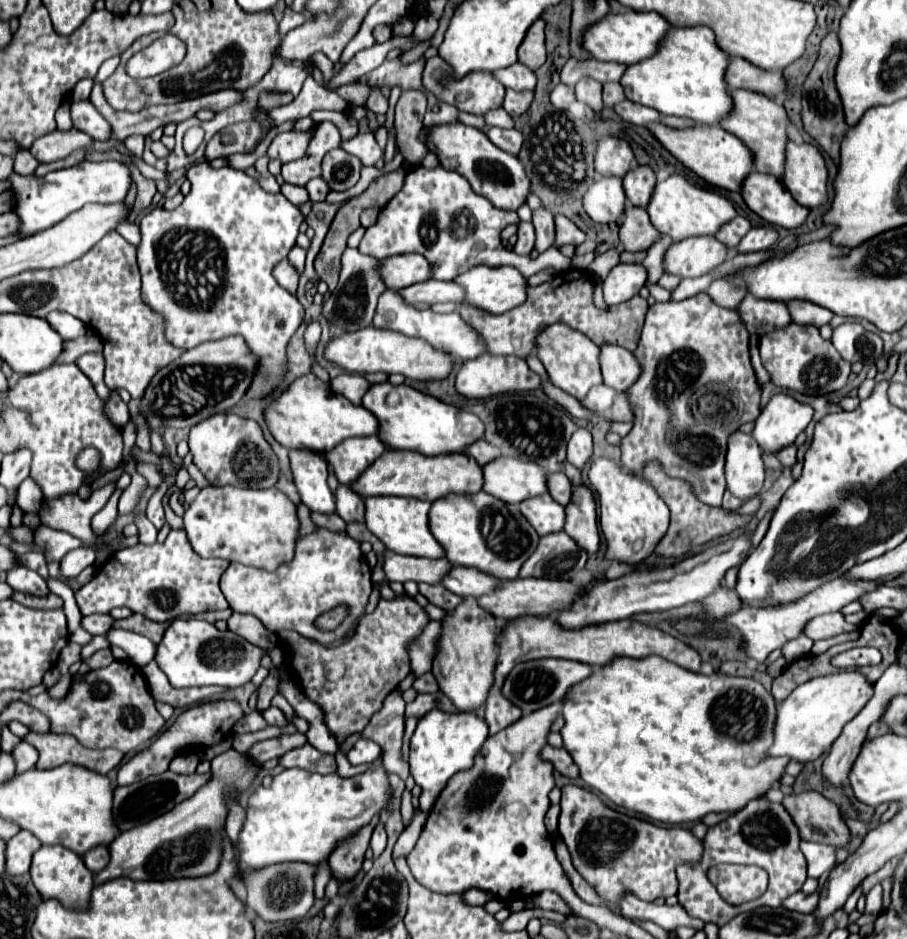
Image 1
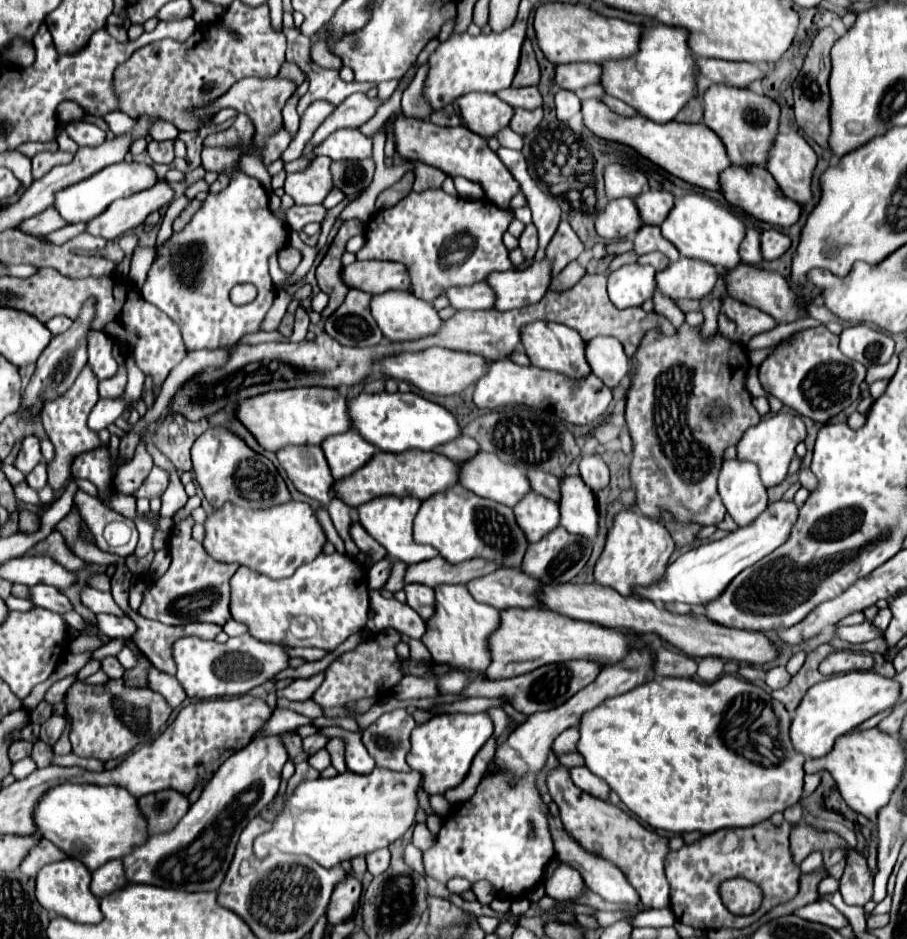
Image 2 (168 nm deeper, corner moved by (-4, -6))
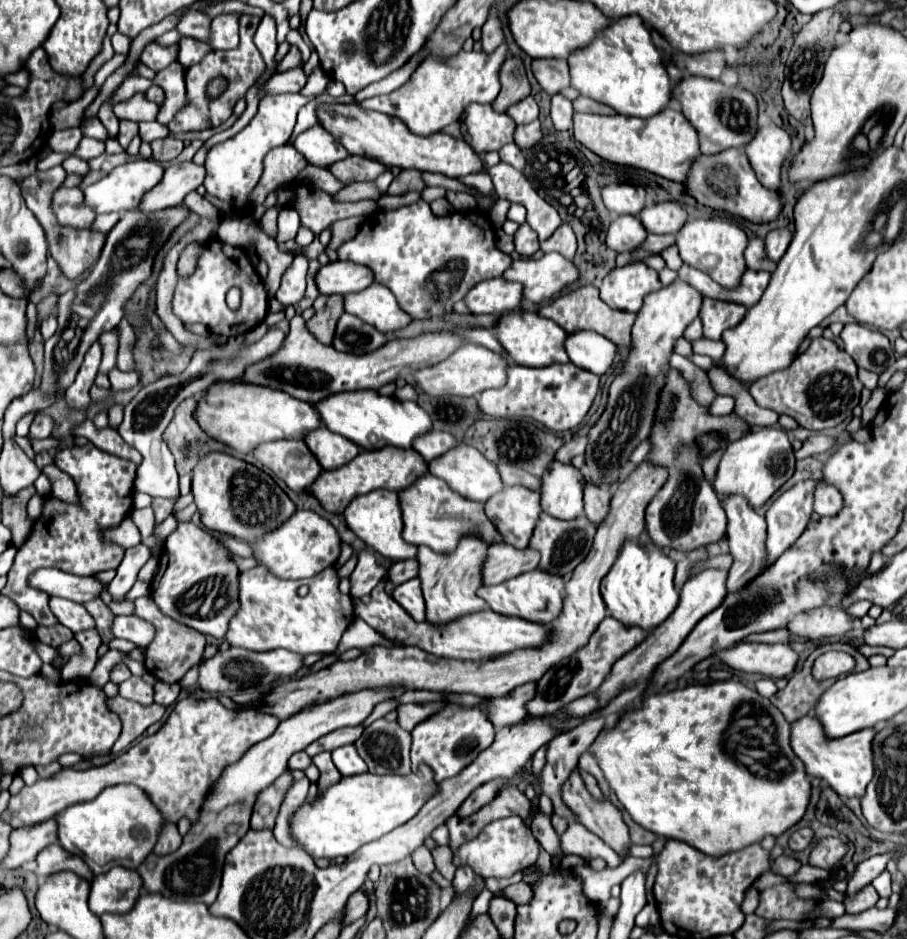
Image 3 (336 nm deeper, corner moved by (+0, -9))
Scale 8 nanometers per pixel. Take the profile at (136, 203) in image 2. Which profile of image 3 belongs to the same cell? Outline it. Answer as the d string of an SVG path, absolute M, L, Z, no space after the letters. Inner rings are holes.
M184 162L178 166L170 166L160 184L156 184L150 192L146 192L136 210L140 212L156 212L180 206L184 196L196 190L206 176L204 166L196 166L194 162Z

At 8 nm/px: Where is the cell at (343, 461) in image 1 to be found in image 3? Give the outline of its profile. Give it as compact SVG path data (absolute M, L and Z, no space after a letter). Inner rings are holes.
M318 428L316 432L310 432L304 442L324 470L342 468L360 454L360 448L354 442L336 432L330 432L328 428Z

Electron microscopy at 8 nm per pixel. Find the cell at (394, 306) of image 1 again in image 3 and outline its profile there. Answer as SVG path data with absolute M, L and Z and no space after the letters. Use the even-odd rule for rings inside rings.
M372 284L362 292L346 294L344 310L352 312L354 316L358 316L360 320L384 334L402 330L414 320L398 306L392 292L382 284Z

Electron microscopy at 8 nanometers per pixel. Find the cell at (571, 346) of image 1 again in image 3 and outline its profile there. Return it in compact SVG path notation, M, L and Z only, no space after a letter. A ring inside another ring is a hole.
M512 310L504 316L500 316L500 320L498 320L498 342L504 346L508 356L520 366L544 368L550 364L570 362L566 348L564 348L566 338L568 338L568 334L556 322L552 322L548 318L540 318L536 312L530 312L530 310L526 310L526 312Z

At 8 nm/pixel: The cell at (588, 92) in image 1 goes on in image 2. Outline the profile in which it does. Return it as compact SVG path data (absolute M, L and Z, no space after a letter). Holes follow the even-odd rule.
M598 99L582 101L582 115L584 115L584 125L596 137L632 147L642 157L650 159L654 165L662 167L664 171L672 173L674 177L678 177L690 185L718 191L718 175L720 175L720 171L724 171L724 167L730 165L720 137L716 137L716 133L702 123L670 121L670 123L660 125L642 115L638 117L638 121L628 121L626 117L612 113Z

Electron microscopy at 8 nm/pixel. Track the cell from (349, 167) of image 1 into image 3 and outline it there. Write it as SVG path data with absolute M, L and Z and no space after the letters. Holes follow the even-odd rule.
M348 156L336 164L330 166L330 172L342 182L342 184L352 184L352 182L366 182L378 178L386 166L382 166L376 160L364 158L364 156Z

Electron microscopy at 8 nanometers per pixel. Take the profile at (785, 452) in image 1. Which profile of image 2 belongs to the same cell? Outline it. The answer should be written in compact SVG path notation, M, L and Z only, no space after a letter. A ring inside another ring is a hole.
M810 469L800 471L800 483L802 483L802 487L808 489L808 491L816 491L816 487L818 487L818 479L814 477L814 473L812 473Z

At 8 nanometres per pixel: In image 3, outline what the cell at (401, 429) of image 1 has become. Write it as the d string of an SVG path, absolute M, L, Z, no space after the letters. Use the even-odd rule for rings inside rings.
M356 390L328 396L328 400L316 404L316 410L320 412L322 422L328 430L346 436L364 450L380 450L384 446L412 448L412 442L418 436L424 436L432 430L428 412L416 402L400 402L392 396L380 396L374 390Z

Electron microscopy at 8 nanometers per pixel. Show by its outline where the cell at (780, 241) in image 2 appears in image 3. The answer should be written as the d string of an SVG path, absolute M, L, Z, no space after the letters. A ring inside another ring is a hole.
M786 228L768 232L768 236L766 236L764 242L766 242L766 254L770 256L770 260L778 262L778 260L784 256L790 240L792 240L792 234L790 234Z

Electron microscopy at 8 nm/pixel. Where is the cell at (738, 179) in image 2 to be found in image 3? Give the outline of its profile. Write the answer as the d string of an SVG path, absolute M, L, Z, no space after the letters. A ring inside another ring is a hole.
M726 150L716 156L702 154L700 160L696 160L692 170L688 172L688 182L684 186L688 194L692 194L700 204L710 206L714 210L726 210L734 216L746 218L756 224L772 222L782 212L782 202L778 192L772 192L758 182L754 168L750 166L746 154L740 150Z

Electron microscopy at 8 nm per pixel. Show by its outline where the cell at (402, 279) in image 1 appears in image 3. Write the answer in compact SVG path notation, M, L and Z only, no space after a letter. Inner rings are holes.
M336 260L322 266L316 274L316 284L322 294L352 294L368 288L374 284L372 270L364 268L362 264Z

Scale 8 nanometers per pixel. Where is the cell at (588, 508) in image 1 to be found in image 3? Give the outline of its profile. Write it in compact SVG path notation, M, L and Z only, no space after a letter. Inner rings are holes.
M552 462L550 470L544 472L542 476L542 488L540 488L540 494L542 494L542 510L558 520L576 520L584 514L584 502L582 502L582 488L584 488L584 482L582 482L582 474L574 468L574 466L566 466L566 464L560 464L560 462Z

